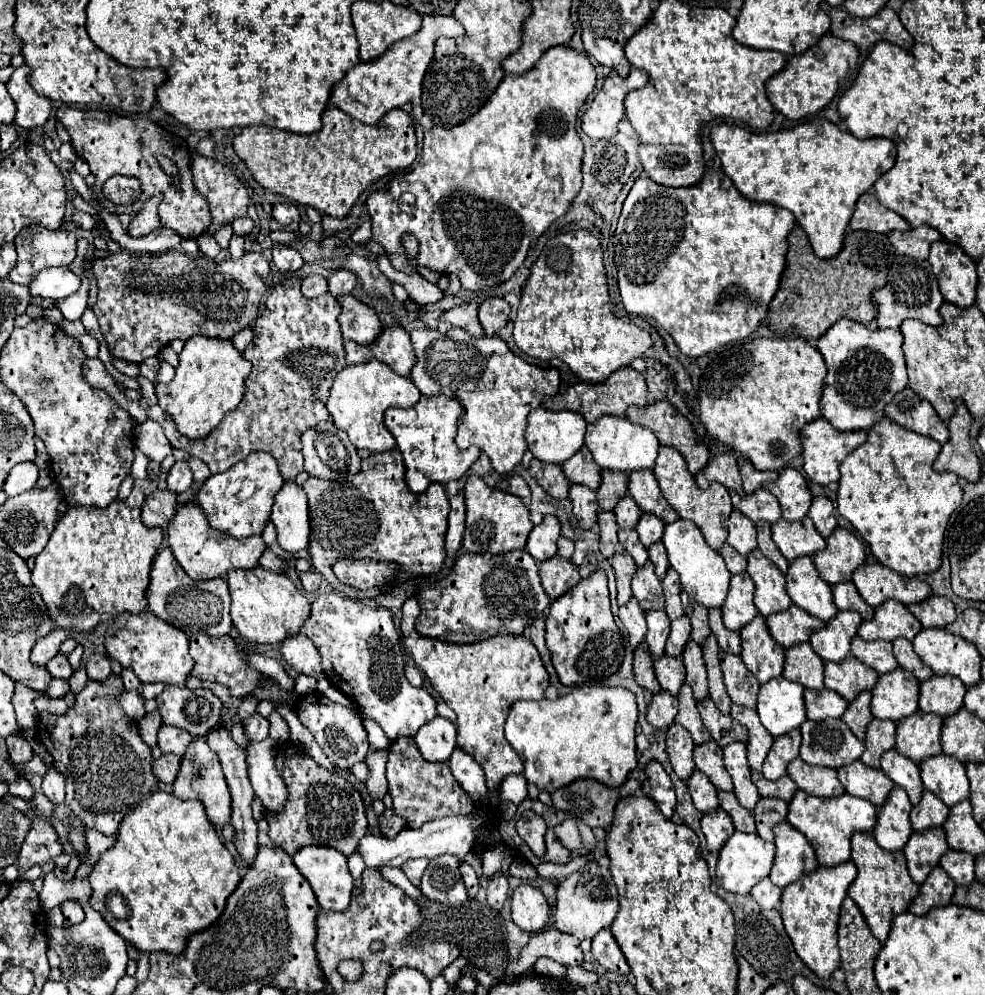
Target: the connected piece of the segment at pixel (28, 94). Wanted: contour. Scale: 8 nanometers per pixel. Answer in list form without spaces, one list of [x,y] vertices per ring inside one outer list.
[[[21,65],[13,71],[13,75],[7,81],[7,91],[17,105],[15,125],[25,131],[43,125],[51,113],[49,99],[37,95],[29,85],[29,73],[31,69],[27,65]]]

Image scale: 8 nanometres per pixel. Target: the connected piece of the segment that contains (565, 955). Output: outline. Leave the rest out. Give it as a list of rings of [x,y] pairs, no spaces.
[[[549,927],[547,931],[535,935],[525,945],[525,949],[521,951],[521,959],[511,963],[507,973],[517,975],[517,973],[533,967],[537,957],[541,957],[541,955],[547,955],[547,957],[551,957],[551,959],[555,959],[557,963],[563,963],[563,965],[581,965],[583,957],[585,957],[581,947],[579,947],[579,941],[573,935],[561,933],[559,929]]]

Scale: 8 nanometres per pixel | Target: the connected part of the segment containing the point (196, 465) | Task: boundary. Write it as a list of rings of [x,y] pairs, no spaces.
[[[191,457],[189,459],[189,467],[191,467],[191,471],[193,471],[193,477],[195,477],[195,481],[199,481],[199,483],[203,483],[209,475],[211,475],[211,471],[209,471],[209,467],[201,461],[201,459],[195,459],[195,457]]]

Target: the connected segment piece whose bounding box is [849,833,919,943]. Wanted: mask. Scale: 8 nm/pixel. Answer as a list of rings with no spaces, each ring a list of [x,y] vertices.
[[[855,833],[851,837],[851,861],[857,867],[857,879],[849,887],[849,897],[859,905],[861,913],[865,915],[865,921],[871,929],[871,933],[885,943],[889,937],[889,929],[893,923],[893,917],[899,913],[905,913],[919,895],[919,885],[913,883],[907,865],[905,865],[905,855],[901,851],[883,851],[871,833]]]

